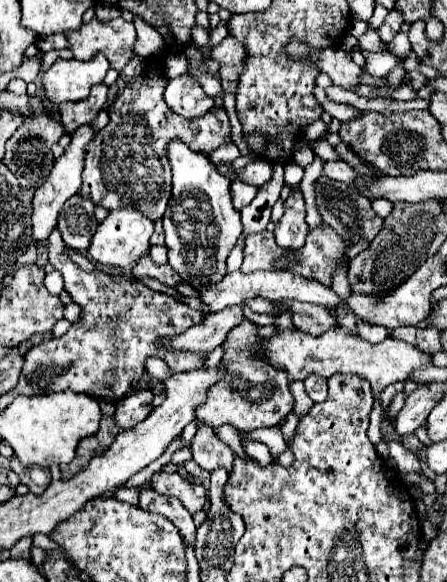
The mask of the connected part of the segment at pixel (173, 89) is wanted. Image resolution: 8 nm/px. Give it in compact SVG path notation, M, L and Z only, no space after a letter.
M185 74L167 80L165 102L183 118L199 118L213 108L213 98L203 92L197 80Z

